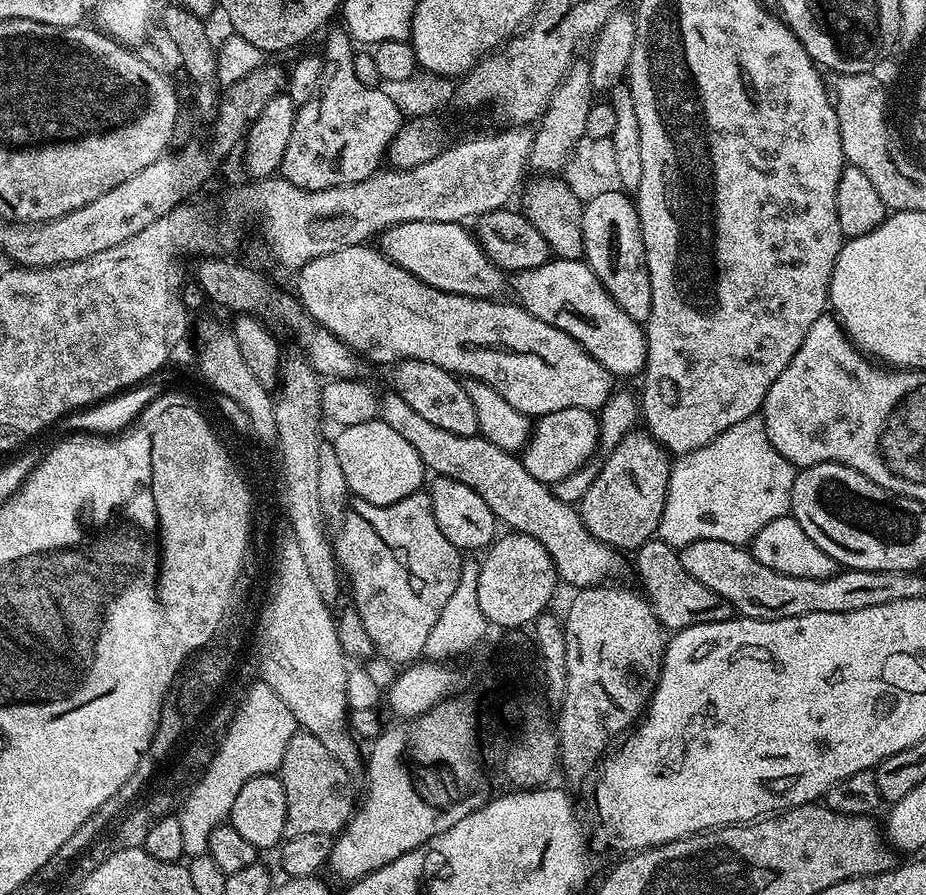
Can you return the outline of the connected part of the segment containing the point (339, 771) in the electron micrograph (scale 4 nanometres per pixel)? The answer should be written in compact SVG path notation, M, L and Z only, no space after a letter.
M297 730L286 746L286 754L282 754L282 762L278 769L282 782L282 790L286 792L286 826L284 827L284 840L298 838L302 834L326 834L335 837L346 827L352 819L354 800L352 804L352 788L348 785L349 771L345 770L333 758L326 747L322 746L318 738L310 733Z

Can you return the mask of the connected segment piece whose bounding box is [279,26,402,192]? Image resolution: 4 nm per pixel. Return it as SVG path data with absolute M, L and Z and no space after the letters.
M337 26L324 40L323 79L312 101L297 107L290 146L282 158L279 175L302 190L330 190L334 186L357 184L370 178L385 163L388 147L398 134L402 115L393 99L382 94L380 88L367 88L354 74L354 41L343 27Z

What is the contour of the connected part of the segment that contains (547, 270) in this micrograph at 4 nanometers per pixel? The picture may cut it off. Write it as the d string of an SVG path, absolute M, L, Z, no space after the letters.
M553 258L536 269L515 273L514 280L516 280L517 296L515 299L521 308L534 314L534 318L542 318L542 322L547 322L556 329L570 334L592 358L610 370L613 377L639 375L643 371L647 352L647 337L641 323L630 318L614 302L609 292L598 280L597 275L590 270L583 259Z

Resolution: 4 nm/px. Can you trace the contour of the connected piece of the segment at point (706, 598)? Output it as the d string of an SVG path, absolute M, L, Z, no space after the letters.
M659 538L647 540L644 545L635 549L634 556L636 556L636 572L640 575L639 587L661 629L679 630L733 619L732 604L726 602L722 594L714 594L714 590L702 586L698 578L690 578L690 574L686 574L682 566L677 549L671 548L664 540Z

